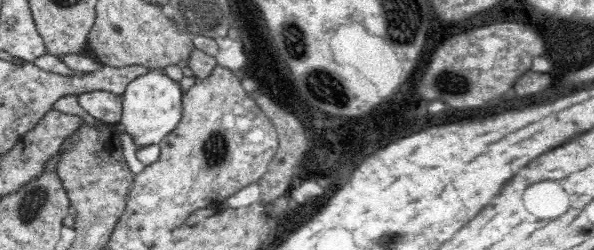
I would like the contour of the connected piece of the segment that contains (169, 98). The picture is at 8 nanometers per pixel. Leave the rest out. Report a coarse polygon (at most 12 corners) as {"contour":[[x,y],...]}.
{"contour":[[153,69],[127,85],[120,123],[138,160],[179,124],[178,82]]}

